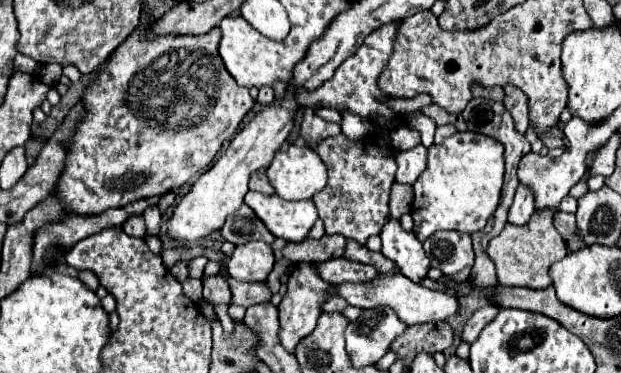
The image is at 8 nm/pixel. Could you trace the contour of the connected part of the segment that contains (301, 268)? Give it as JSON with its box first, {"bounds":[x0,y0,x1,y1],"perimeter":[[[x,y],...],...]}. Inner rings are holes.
{"bounds":[278,262,336,352],"perimeter":[[[300,262],[294,266],[294,270],[288,278],[288,292],[278,306],[278,310],[280,310],[280,342],[288,352],[294,352],[294,346],[298,344],[298,340],[308,336],[316,328],[318,318],[322,314],[322,304],[328,298],[336,296],[334,288],[336,288],[336,284],[328,284],[326,280],[320,280],[320,274],[316,272],[316,264]]]}

